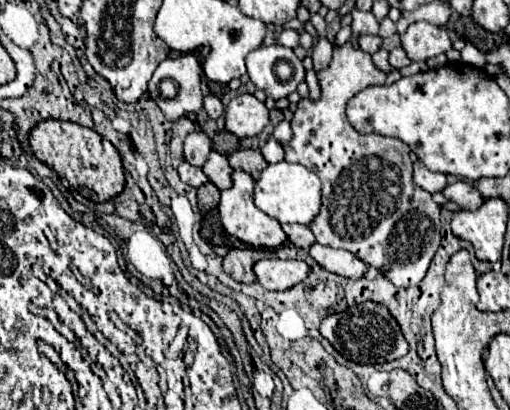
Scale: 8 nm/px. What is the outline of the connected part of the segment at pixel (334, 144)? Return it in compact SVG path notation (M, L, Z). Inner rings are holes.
M350 43L336 47L332 53L332 63L318 71L318 81L322 87L320 101L302 99L292 119L294 137L284 145L286 161L300 163L314 171L322 181L322 209L316 219L310 223L310 229L320 245L328 245L334 249L346 249L362 259L366 265L376 267L382 275L386 275L396 287L418 285L428 265L434 259L436 249L440 247L440 205L432 201L432 195L412 181L412 161L410 147L396 137L384 135L362 135L358 133L344 113L346 103L360 93L362 89L380 83L384 85L386 73L372 63L372 55L364 51L356 51ZM404 221L404 235L398 235Z

